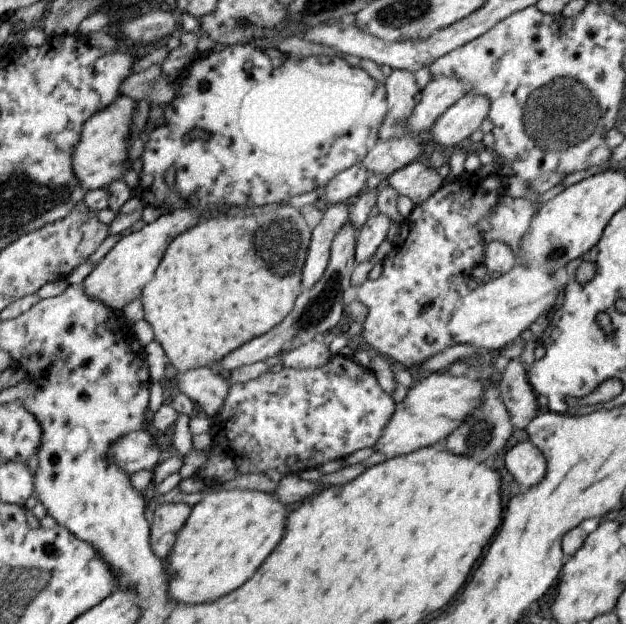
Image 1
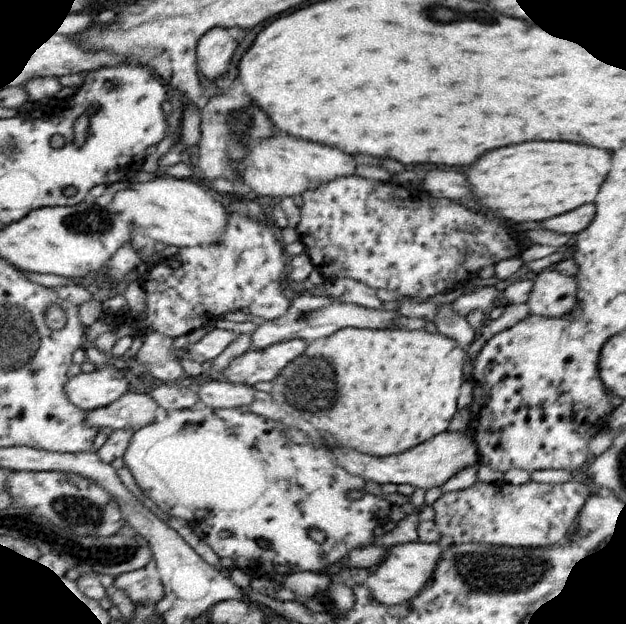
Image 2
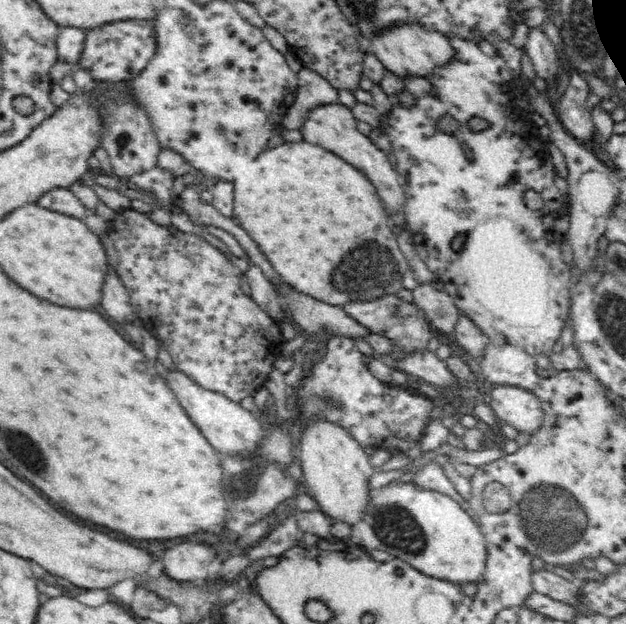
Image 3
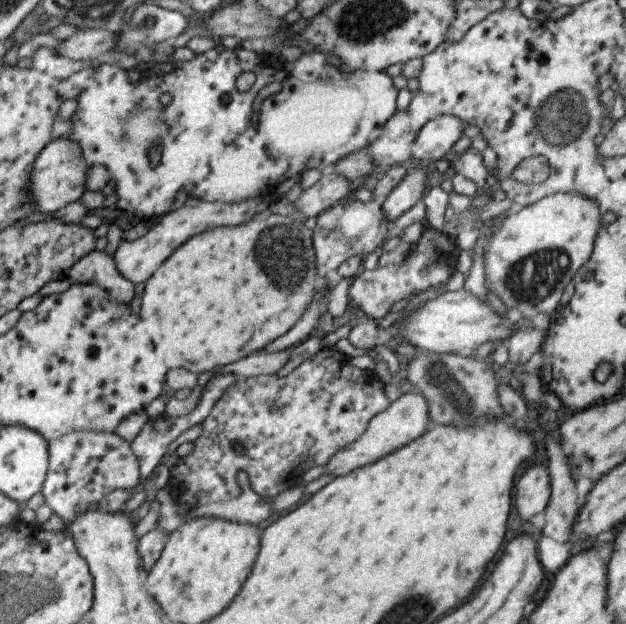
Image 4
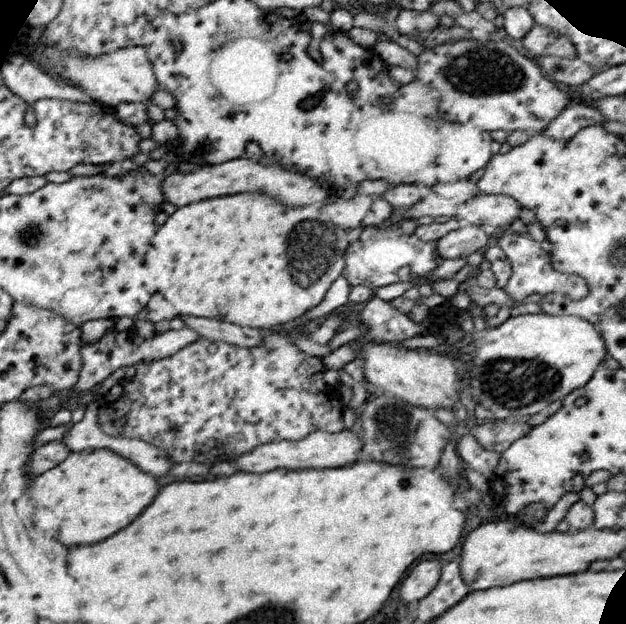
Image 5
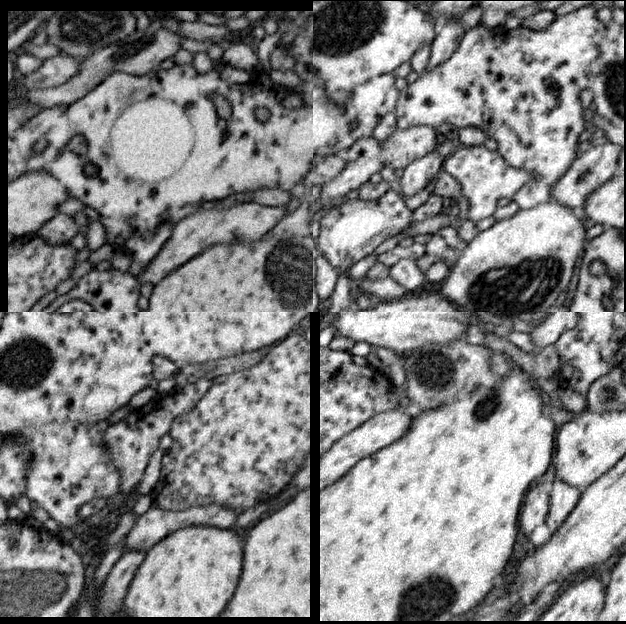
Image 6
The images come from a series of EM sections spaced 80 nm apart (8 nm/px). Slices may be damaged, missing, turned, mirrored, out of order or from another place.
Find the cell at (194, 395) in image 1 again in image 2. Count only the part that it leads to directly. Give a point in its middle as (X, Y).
(455, 326)

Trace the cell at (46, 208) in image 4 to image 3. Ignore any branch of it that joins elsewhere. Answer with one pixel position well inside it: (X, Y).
(408, 52)

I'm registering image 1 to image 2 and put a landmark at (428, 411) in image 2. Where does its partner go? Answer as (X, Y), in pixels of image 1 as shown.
(169, 297)

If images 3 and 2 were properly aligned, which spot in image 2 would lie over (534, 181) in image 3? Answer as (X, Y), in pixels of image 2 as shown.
(242, 544)

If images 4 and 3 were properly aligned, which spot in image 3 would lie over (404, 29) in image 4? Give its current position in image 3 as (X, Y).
(608, 348)

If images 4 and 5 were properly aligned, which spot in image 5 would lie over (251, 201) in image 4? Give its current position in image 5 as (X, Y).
(308, 185)

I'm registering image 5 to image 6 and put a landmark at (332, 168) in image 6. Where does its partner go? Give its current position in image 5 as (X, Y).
(397, 192)

